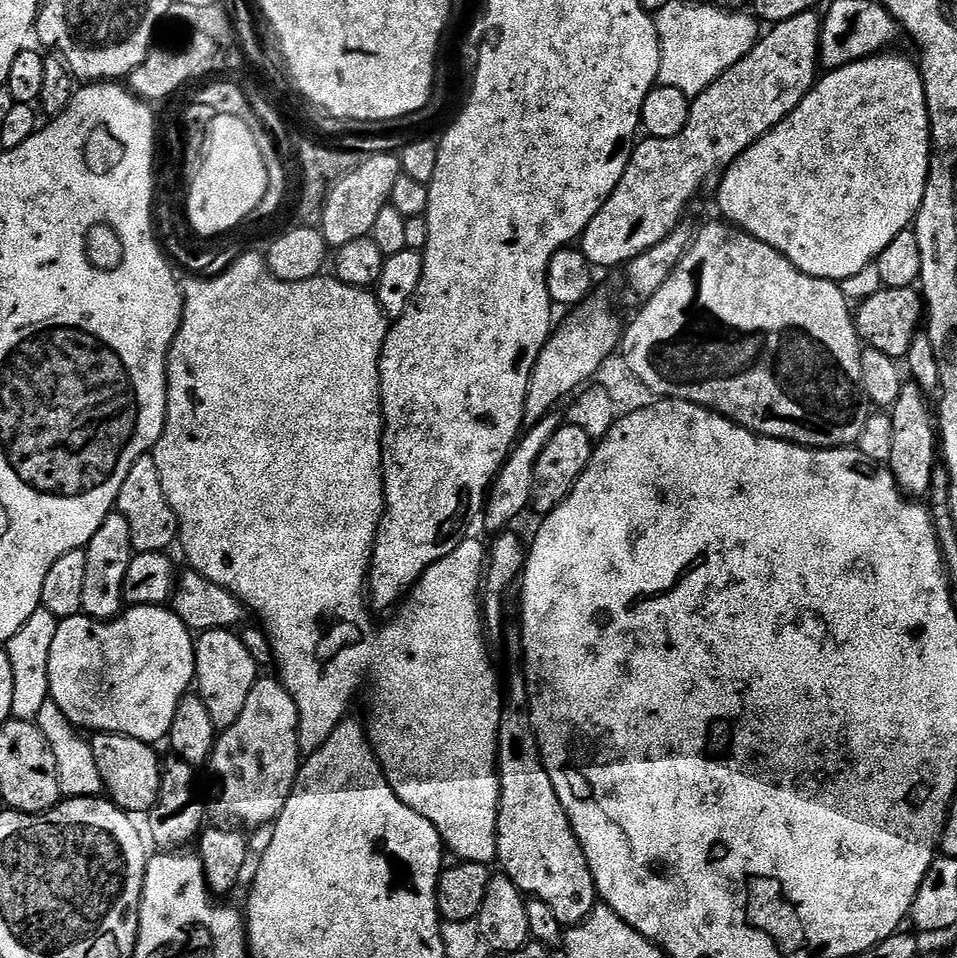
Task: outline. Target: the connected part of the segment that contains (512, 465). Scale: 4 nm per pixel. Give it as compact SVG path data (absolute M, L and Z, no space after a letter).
M556 414L543 416L537 424L531 425L516 441L516 446L508 456L508 461L500 467L500 472L492 487L488 489L488 499L484 505L482 521L492 534L499 534L513 527L512 523L532 504L534 490L534 466L538 462L538 454L546 450L546 444L554 438L556 431L562 426L562 420Z

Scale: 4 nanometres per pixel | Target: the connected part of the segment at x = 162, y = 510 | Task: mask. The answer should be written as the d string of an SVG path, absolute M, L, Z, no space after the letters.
M150 454L138 458L138 462L130 466L130 474L126 474L122 490L118 490L115 511L130 522L132 546L136 552L168 552L171 544L175 545L180 539L178 514L174 514L174 506L170 506L162 490L162 477L158 475L158 466Z

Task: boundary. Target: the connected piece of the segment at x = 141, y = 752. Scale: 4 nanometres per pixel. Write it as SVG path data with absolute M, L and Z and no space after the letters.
M98 732L91 737L94 762L98 762L98 774L102 774L104 792L117 808L129 814L147 814L158 802L162 782L162 759L153 745L138 738L119 736L113 732Z

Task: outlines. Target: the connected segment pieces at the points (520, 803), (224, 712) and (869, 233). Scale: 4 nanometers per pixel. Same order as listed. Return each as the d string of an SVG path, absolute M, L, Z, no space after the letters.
M516 670L506 680L506 695L500 710L500 749L496 755L500 770L500 805L498 806L498 830L496 831L496 860L499 871L518 886L525 897L540 899L554 912L555 918L563 926L575 926L587 918L598 907L596 883L590 874L586 854L572 829L570 818L550 782L550 774L538 746L538 738L532 721L532 711L528 708L528 681L523 671Z
M227 628L199 633L196 641L196 678L195 687L198 695L206 702L206 710L210 710L210 718L217 730L234 726L238 722L238 714L246 706L246 698L258 679L258 666L254 658L250 658L250 650L240 640L235 631Z
M885 50L875 56L867 56L864 60L855 60L841 68L831 69L821 75L813 84L810 94L802 98L802 102L778 126L771 128L761 140L755 140L733 164L724 171L719 181L720 193L716 200L720 203L720 212L727 223L749 232L754 238L774 246L800 272L810 274L814 278L845 282L851 276L856 276L864 267L871 265L915 221L916 211L920 208L922 194L928 181L928 165L934 155L932 142L932 127L928 121L926 106L926 90L920 77L920 69L904 56Z

